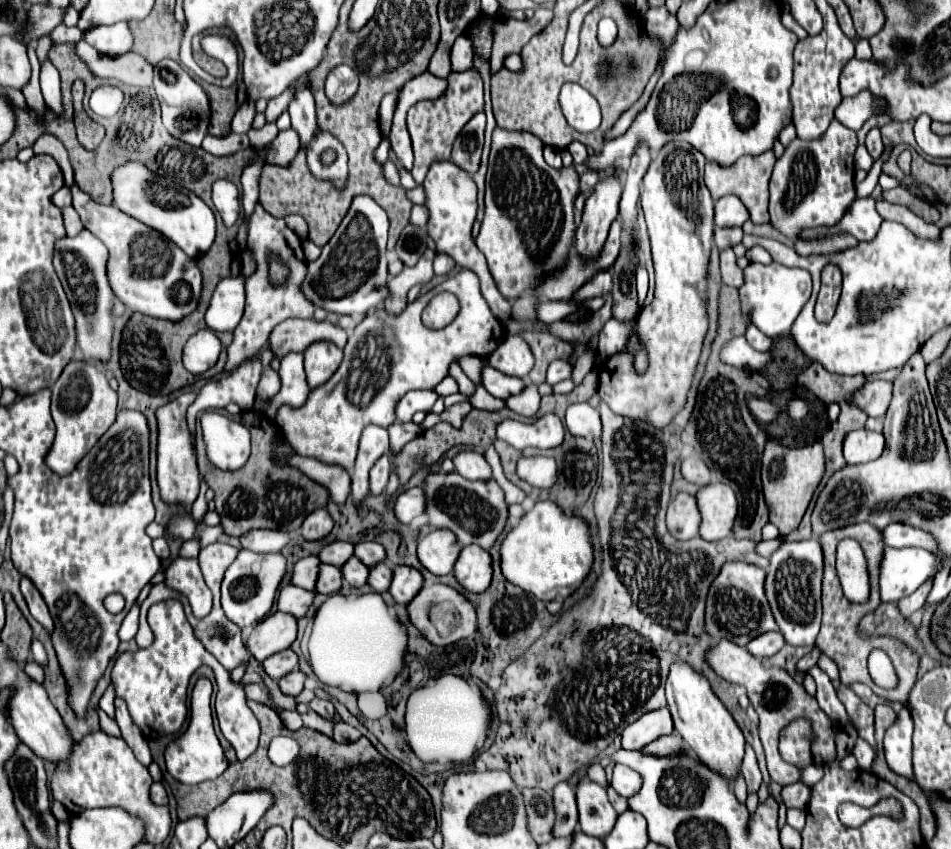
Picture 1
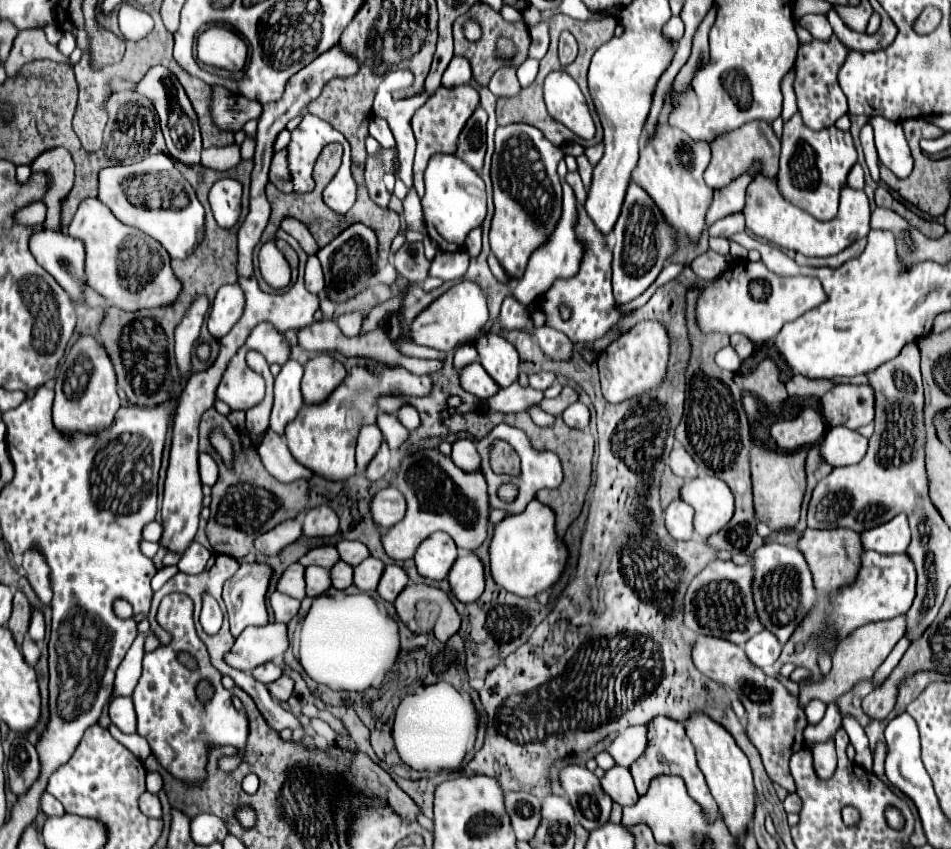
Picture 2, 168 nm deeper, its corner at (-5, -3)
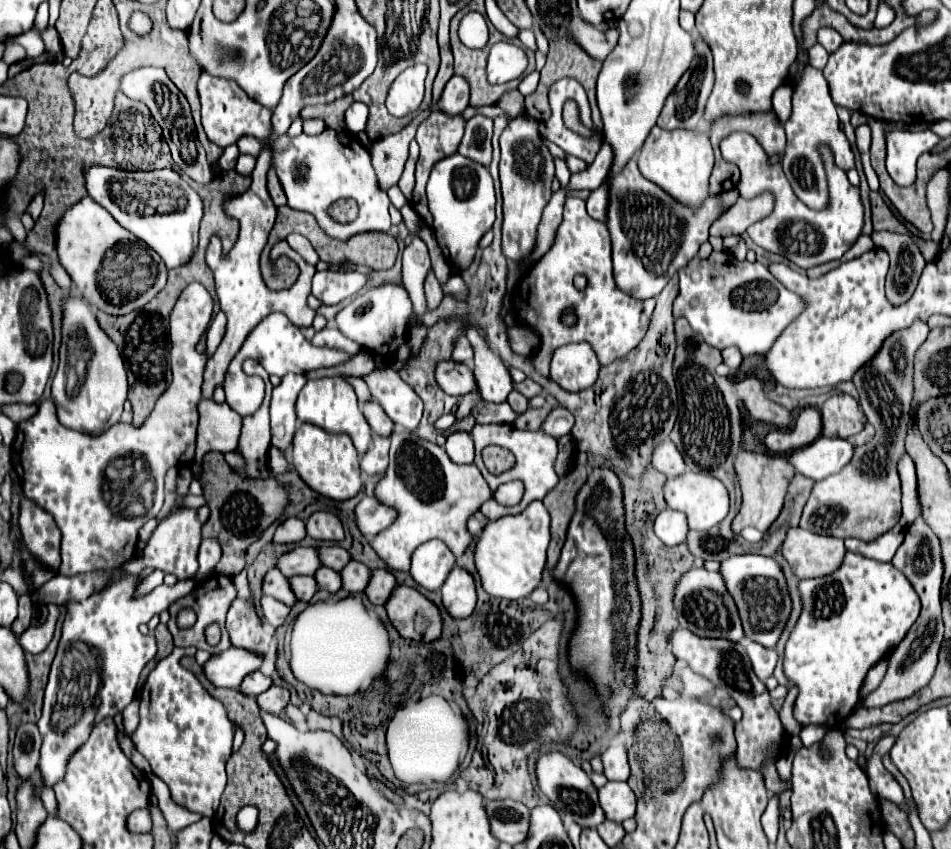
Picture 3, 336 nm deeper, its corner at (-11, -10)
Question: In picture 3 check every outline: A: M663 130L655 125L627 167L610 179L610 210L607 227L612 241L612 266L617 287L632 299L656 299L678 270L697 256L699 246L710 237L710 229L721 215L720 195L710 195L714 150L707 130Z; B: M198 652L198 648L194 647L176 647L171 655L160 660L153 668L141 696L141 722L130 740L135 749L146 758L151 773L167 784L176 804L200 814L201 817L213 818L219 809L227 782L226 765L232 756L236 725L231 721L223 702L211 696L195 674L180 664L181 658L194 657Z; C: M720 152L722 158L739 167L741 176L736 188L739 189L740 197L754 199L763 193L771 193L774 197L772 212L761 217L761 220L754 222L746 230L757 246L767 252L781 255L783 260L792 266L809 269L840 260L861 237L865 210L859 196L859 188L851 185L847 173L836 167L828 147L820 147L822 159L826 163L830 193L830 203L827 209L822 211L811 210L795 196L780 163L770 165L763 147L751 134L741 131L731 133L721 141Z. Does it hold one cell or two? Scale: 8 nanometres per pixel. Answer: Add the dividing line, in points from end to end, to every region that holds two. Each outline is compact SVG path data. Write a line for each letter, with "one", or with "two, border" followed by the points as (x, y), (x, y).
A: two, border (635, 158), (638, 170), (683, 206), (696, 210), (710, 195)
B: one
C: one

